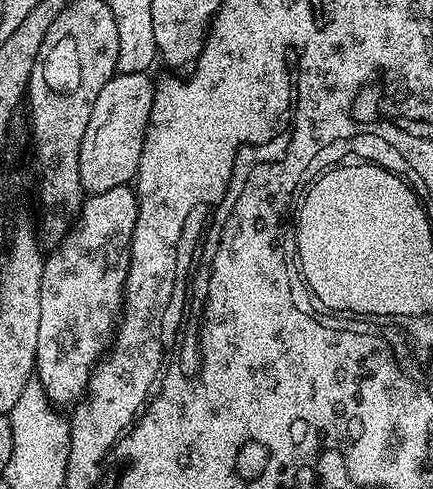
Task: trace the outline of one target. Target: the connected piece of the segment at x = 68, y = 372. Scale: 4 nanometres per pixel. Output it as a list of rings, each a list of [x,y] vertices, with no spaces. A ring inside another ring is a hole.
[[[129,185],[108,188],[108,192],[89,195],[83,201],[81,211],[76,219],[76,225],[61,239],[62,242],[54,251],[49,251],[44,272],[42,273],[42,283],[40,284],[40,336],[36,336],[36,381],[42,385],[44,392],[50,397],[50,401],[55,407],[67,408],[73,407],[82,401],[86,386],[90,383],[90,371],[98,365],[98,359],[106,353],[111,345],[114,332],[118,324],[119,317],[122,313],[122,293],[126,287],[126,277],[130,267],[130,245],[132,236],[136,228],[136,216],[138,215],[138,195]]]

